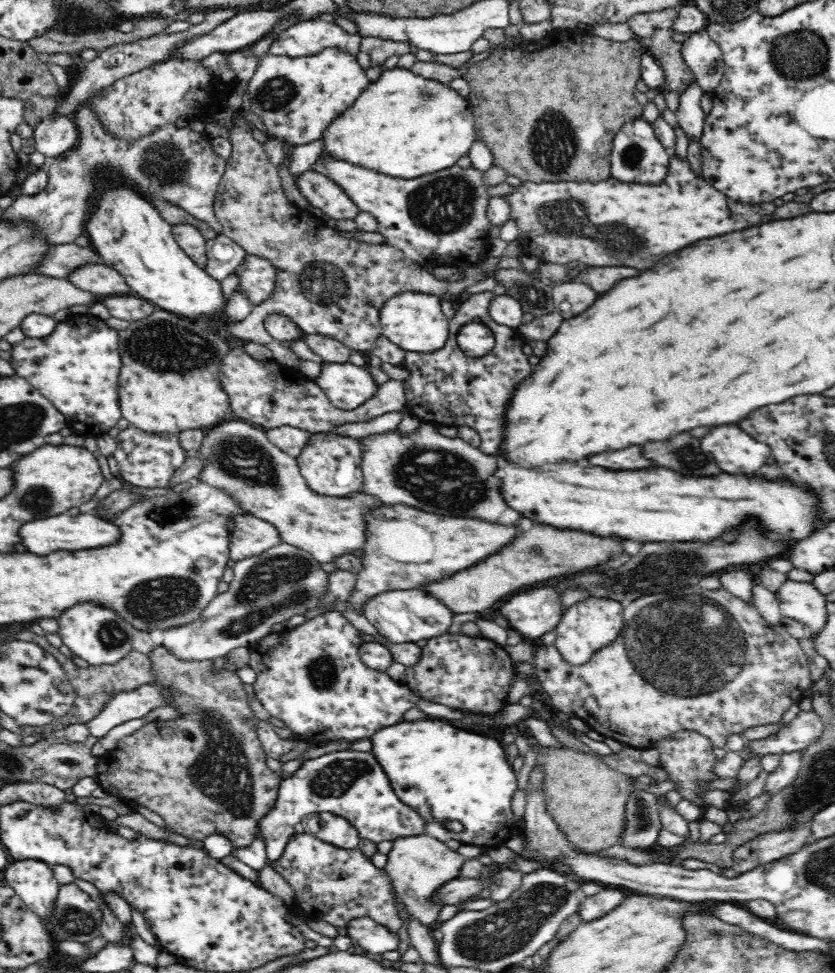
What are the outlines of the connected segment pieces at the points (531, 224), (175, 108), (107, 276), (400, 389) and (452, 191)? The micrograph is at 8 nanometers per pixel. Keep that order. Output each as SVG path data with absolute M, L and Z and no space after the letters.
M672 155L669 167L668 176L666 176L664 184L658 184L658 186L625 184L612 177L609 180L604 180L604 182L598 182L596 184L591 184L590 182L542 182L541 184L537 184L536 182L523 182L520 186L514 188L512 192L508 192L508 194L504 196L504 199L506 199L508 205L510 205L510 220L514 221L519 228L517 240L523 246L520 253L535 255L544 262L552 264L566 265L570 264L570 262L580 262L580 264L586 264L586 266L630 266L630 268L650 268L650 266L654 266L656 262L660 262L660 258L668 256L670 252L682 250L682 248L686 248L688 244L692 244L692 242L696 242L696 240L704 240L704 238L712 238L712 236L720 236L720 234L728 234L728 232L752 228L752 226L758 226L758 224L764 224L764 222L772 220L772 214L774 214L776 208L774 203L744 204L729 199L724 193L716 190L712 185L706 184L703 178L699 178L692 172L690 164L688 164L686 159L682 160Z
M246 49L225 56L229 70L235 73L232 81L222 81L220 75L202 65L200 60L170 58L104 87L94 95L93 112L112 137L128 142L140 140L162 127L174 125L180 117L188 122L210 118L214 120L216 114L229 109L227 96L230 92L241 97L247 94L250 80L264 58L252 55Z
M84 264L74 268L74 272L68 274L68 280L72 280L72 285L78 286L80 290L86 290L99 299L109 295L131 294L124 277L116 269L102 264Z
M241 347L232 348L222 358L220 384L228 394L232 412L242 420L262 426L264 430L286 425L310 434L330 433L339 424L368 422L386 412L405 411L406 405L404 383L389 379L380 384L374 396L368 398L358 408L354 410L336 408L314 380L306 377L298 368L282 365L274 359L261 362L250 357Z
M323 153L312 167L314 172L340 185L358 210L374 216L384 242L399 248L410 260L418 263L438 260L443 266L454 265L460 270L484 260L490 221L486 216L488 186L483 182L482 172L472 167L462 170L451 166L434 174L396 179Z

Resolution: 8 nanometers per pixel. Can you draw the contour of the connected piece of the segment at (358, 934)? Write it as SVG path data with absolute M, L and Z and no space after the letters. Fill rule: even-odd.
M370 917L352 918L346 924L347 935L363 950L372 954L382 954L398 948L398 935L390 933L384 925Z

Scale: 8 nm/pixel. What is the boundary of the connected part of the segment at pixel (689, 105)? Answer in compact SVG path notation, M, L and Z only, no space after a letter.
M695 82L680 97L680 108L675 113L679 127L690 141L700 142L707 116L702 110L701 100L705 92Z

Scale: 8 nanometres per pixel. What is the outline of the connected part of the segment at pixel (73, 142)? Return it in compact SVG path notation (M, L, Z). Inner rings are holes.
M52 115L36 125L33 138L35 139L35 150L51 161L77 146L79 131L72 118Z

